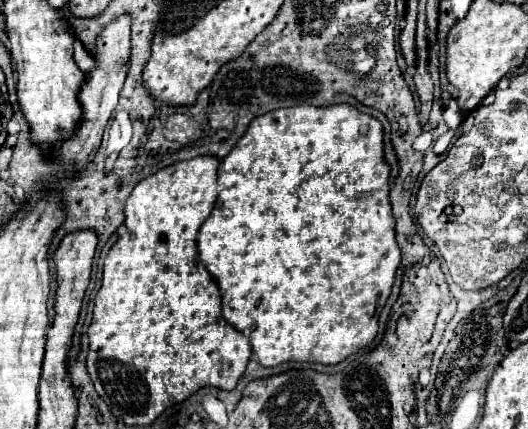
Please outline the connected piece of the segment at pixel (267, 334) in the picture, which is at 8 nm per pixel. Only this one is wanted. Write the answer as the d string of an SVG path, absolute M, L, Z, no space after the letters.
M346 103L330 107L314 105L296 105L290 109L276 109L256 117L246 135L236 143L236 147L222 159L218 171L218 201L210 217L200 227L196 237L200 259L206 265L208 273L216 279L222 293L222 315L224 319L242 333L250 335L250 345L256 359L264 367L274 367L286 361L314 361L324 365L334 365L354 355L356 351L368 347L378 333L378 315L392 291L396 269L400 265L400 247L394 235L394 217L388 201L388 179L390 165L384 159L384 133L382 123L350 107Z

